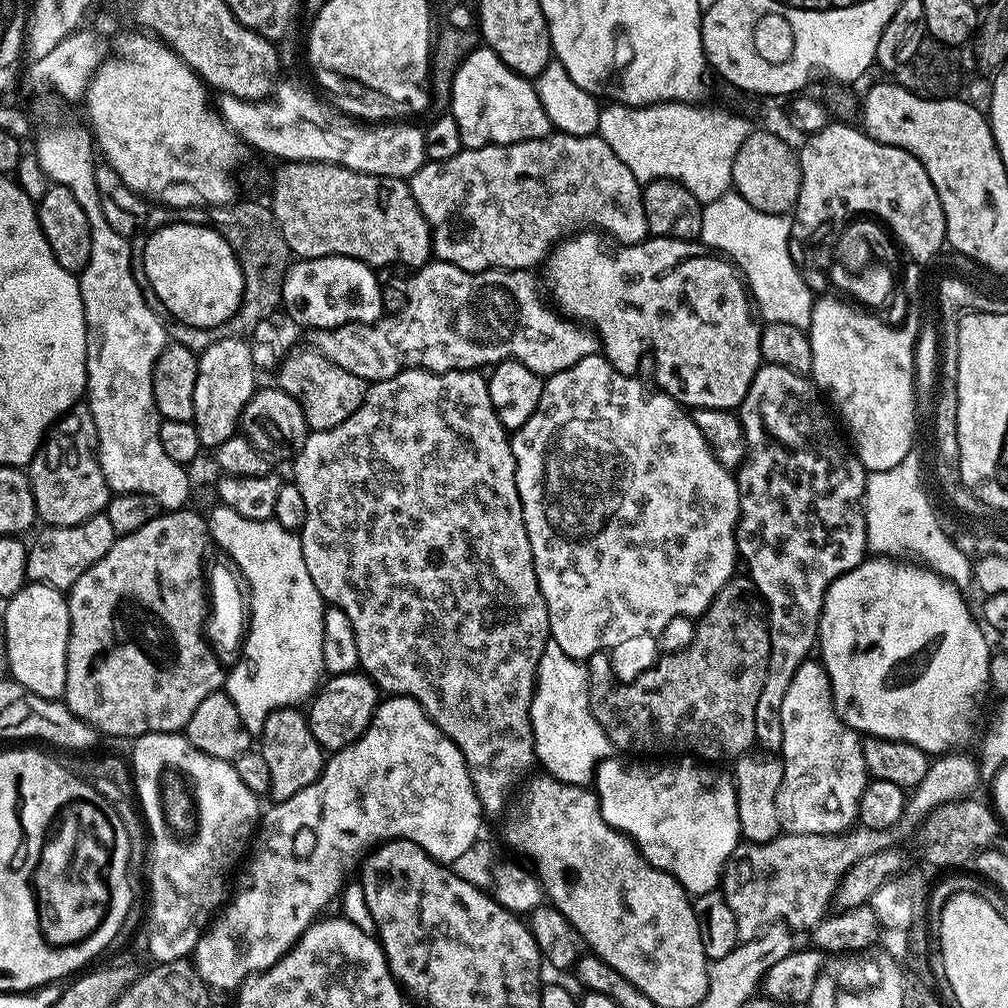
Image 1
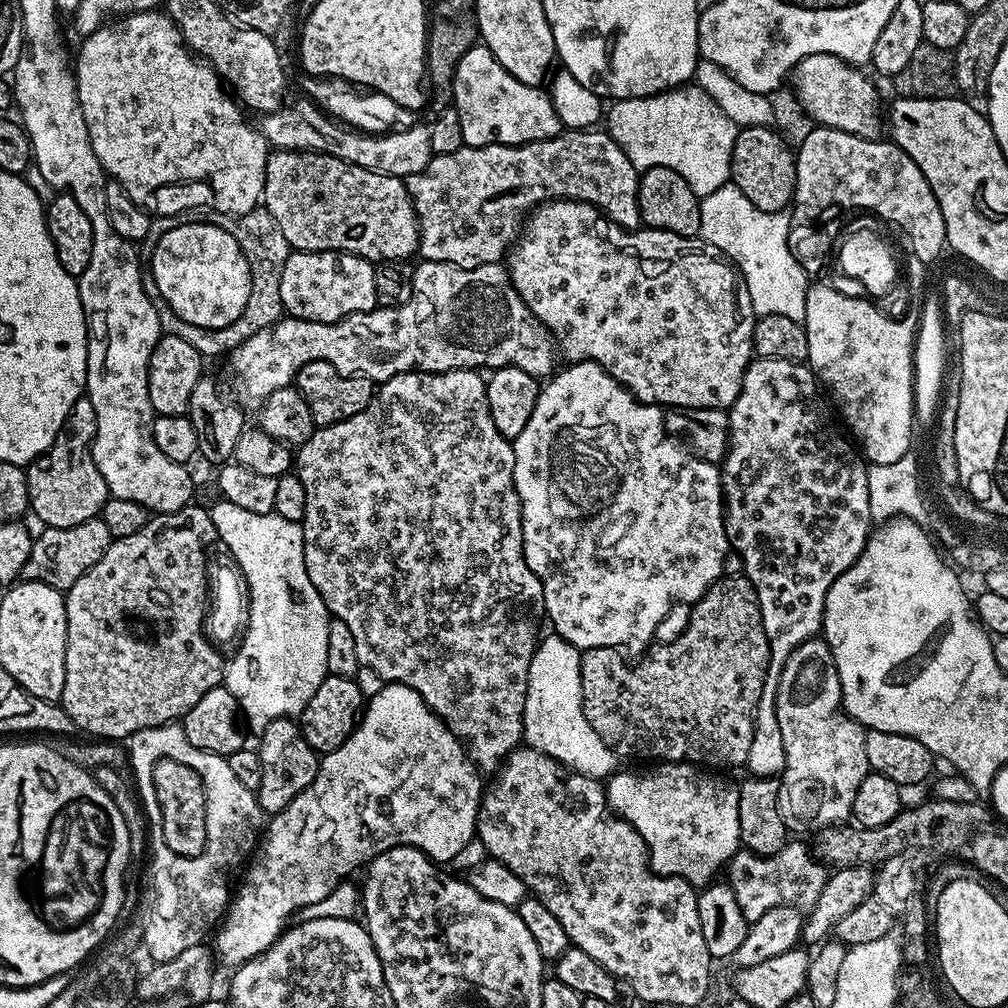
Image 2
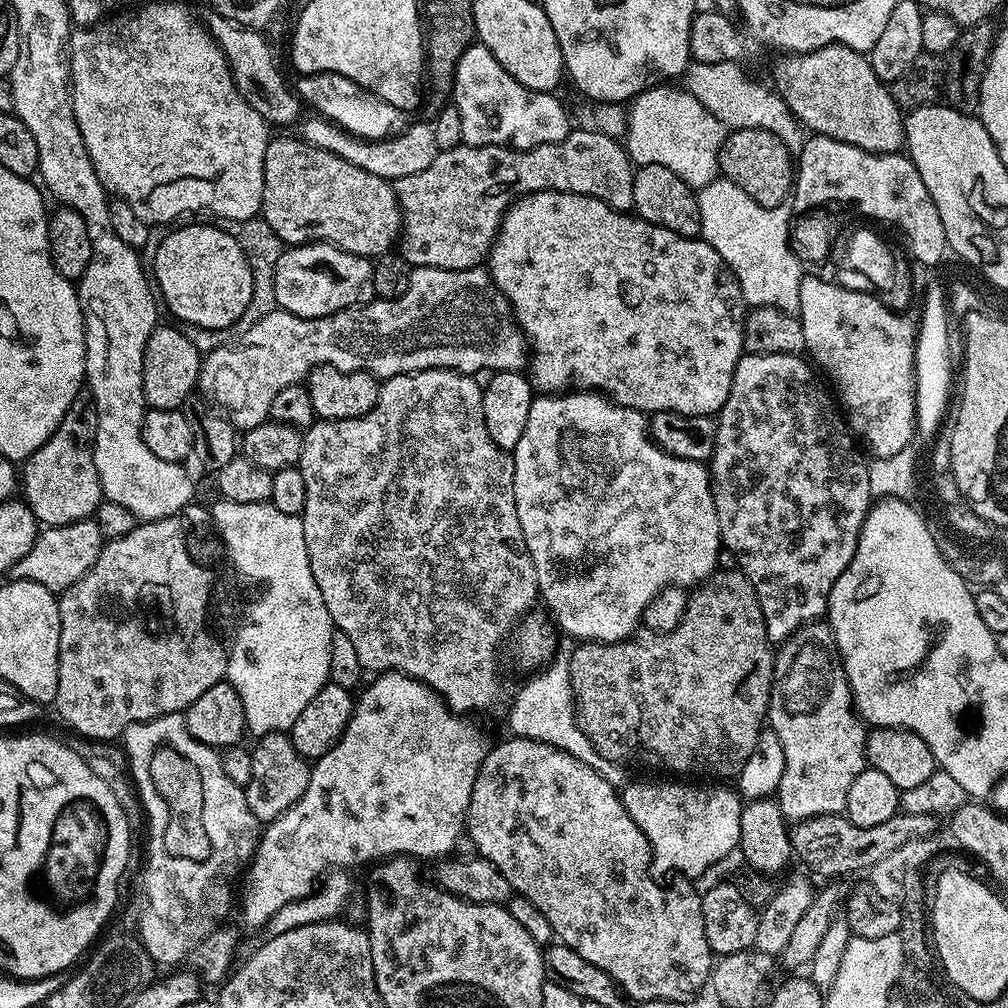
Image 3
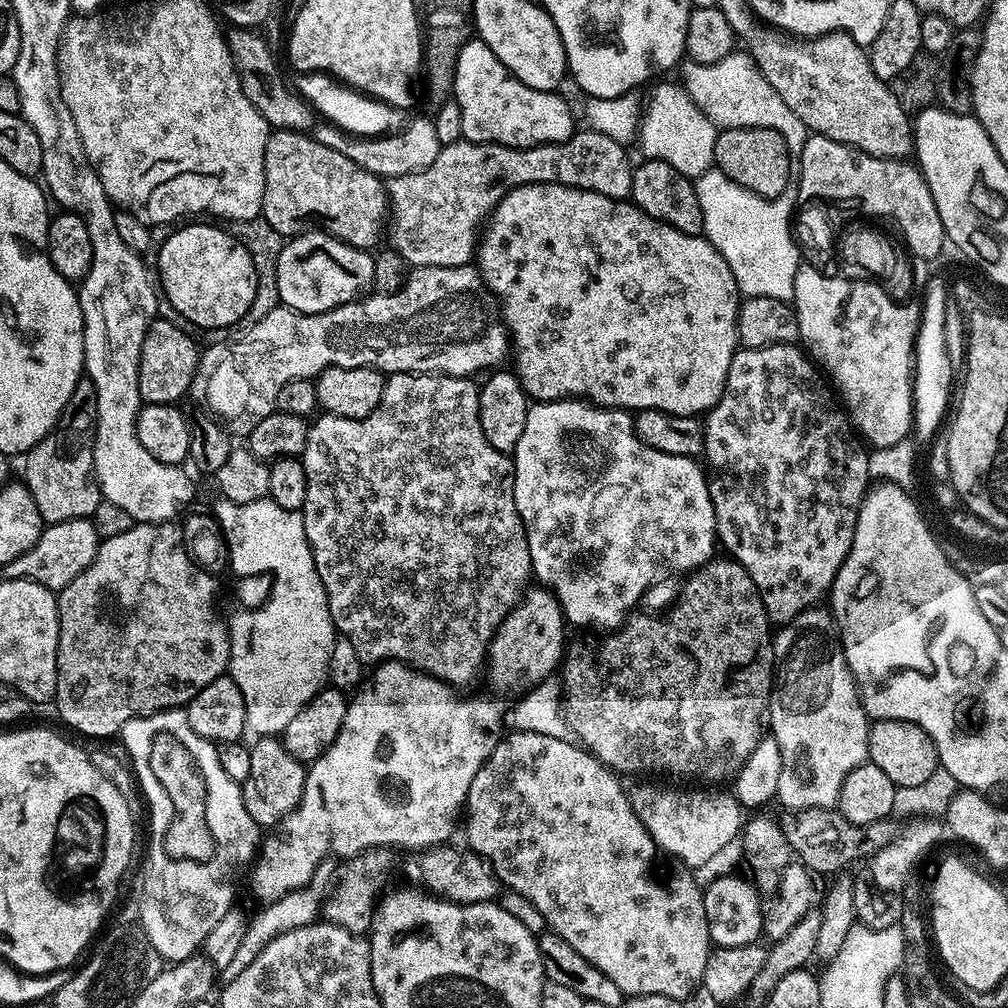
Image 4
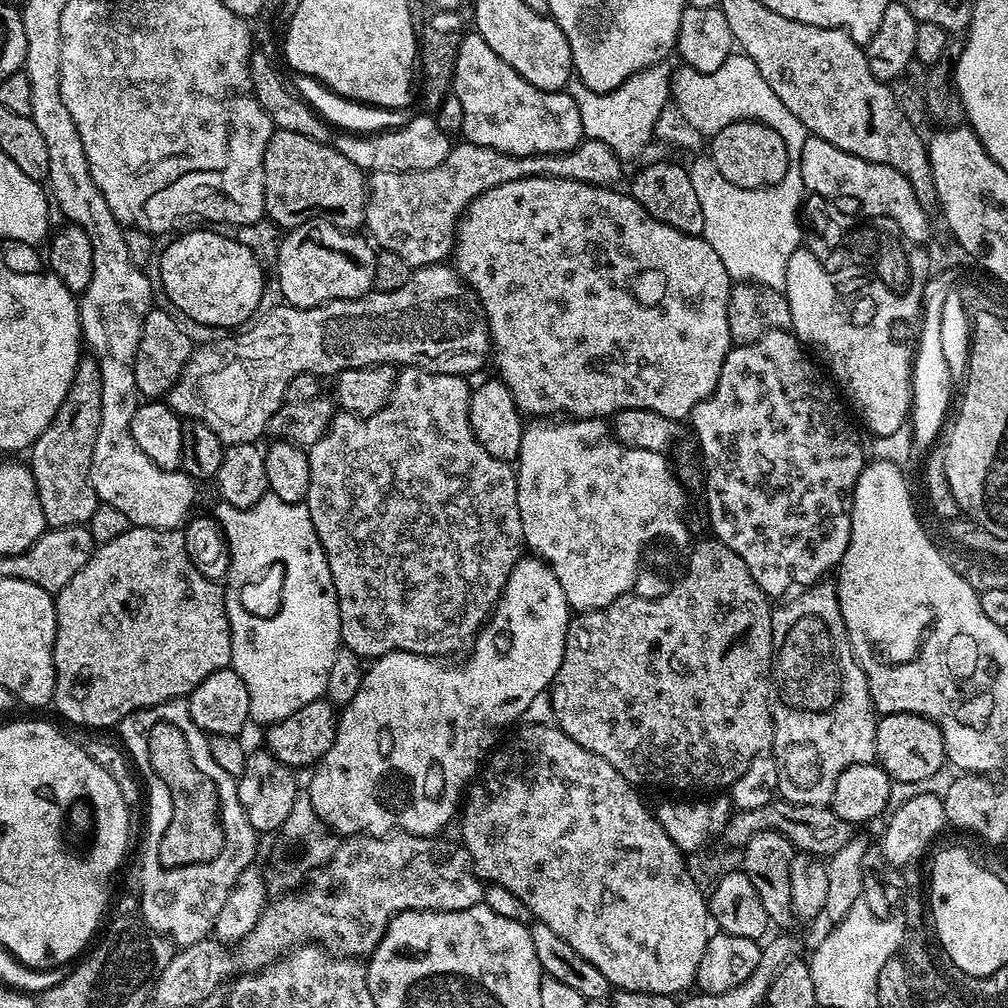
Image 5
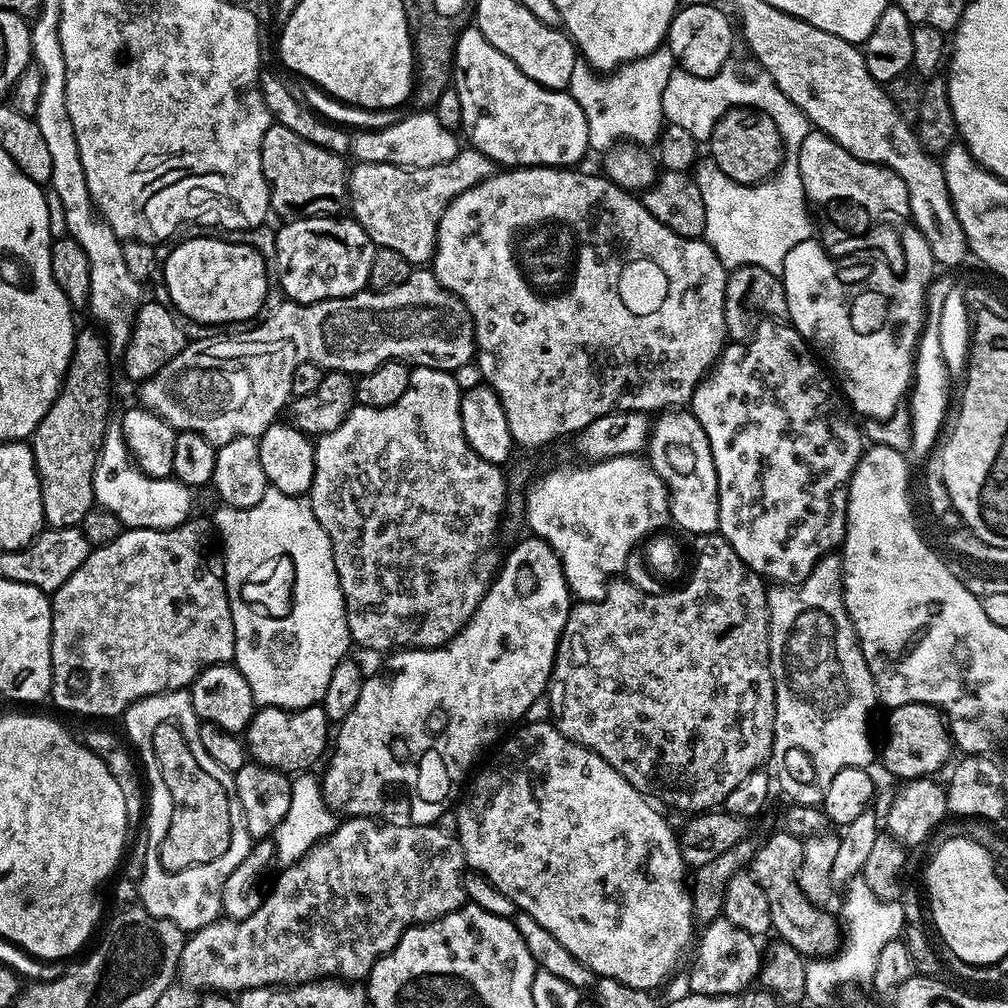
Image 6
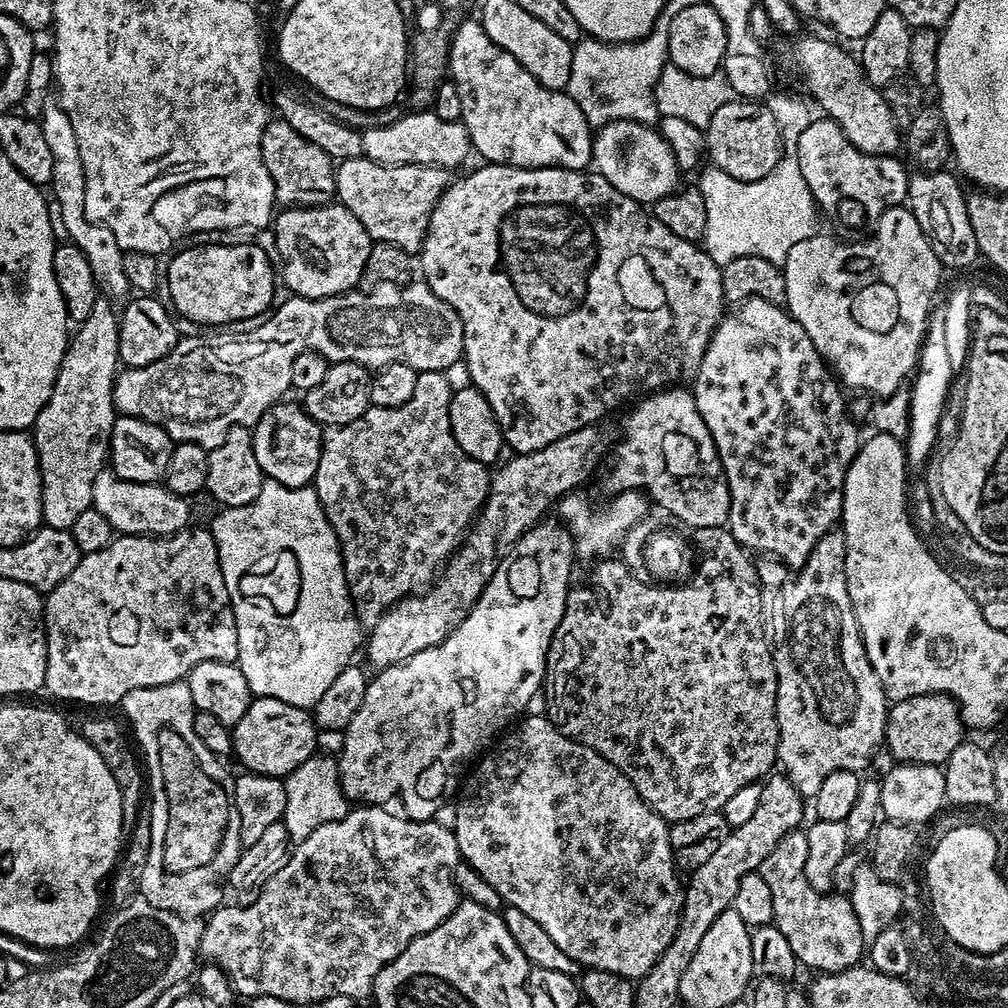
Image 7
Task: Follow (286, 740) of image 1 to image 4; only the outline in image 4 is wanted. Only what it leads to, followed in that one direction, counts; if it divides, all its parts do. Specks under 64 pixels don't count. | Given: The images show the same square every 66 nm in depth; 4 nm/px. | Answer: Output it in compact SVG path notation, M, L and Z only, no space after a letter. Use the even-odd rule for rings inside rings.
M262 736L253 741L250 744L250 778L242 785L244 805L250 810L250 818L254 818L261 829L268 830L271 824L278 826L300 805L306 768L286 750L283 739Z

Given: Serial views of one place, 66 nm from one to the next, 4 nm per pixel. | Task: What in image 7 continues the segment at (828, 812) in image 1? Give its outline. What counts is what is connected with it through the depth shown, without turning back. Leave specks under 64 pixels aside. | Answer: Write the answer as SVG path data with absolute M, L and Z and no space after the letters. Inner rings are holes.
M843 531L827 532L797 572L778 560L761 561L756 564L756 573L764 593L772 665L776 668L776 721L780 727L776 758L783 775L794 782L801 796L812 798L818 786L826 782L826 774L834 774L834 770L863 773L872 755L884 744L890 701L882 690L882 682L878 682L878 674L874 674L850 602Z

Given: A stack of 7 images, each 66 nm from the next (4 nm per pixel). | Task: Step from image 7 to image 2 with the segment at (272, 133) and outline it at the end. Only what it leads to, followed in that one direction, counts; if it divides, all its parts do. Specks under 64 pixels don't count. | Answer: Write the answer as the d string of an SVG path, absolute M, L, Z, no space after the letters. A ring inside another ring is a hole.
M285 148L269 151L262 208L263 211L272 215L274 222L278 222L278 230L282 230L289 249L297 252L349 252L355 256L361 256L363 260L373 262L404 262L407 261L407 256L415 257L420 247L420 227L416 221L416 211L408 193L407 183L401 177L387 176L381 172L366 170L357 164L347 164L342 158L334 158L325 152L295 152Z

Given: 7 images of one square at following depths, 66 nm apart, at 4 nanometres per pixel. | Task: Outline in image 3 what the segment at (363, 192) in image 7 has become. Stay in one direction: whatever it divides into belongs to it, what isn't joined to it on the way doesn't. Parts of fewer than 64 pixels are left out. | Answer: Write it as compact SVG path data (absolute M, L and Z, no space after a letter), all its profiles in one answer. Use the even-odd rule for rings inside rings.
M572 130L562 142L537 148L501 148L498 144L475 148L462 142L445 152L437 151L426 170L394 182L402 221L400 255L412 268L466 270L483 265L513 199L551 188L593 196L628 212L634 202L633 161L617 137L591 131Z

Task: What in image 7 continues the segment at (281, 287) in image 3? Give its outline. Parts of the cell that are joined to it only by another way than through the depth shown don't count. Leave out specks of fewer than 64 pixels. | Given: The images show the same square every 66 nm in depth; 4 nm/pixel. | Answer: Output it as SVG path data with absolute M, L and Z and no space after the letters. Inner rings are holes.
M338 202L316 208L288 206L274 216L274 252L280 255L284 284L292 296L317 300L353 291L364 279L366 258L370 258L373 243L362 222Z

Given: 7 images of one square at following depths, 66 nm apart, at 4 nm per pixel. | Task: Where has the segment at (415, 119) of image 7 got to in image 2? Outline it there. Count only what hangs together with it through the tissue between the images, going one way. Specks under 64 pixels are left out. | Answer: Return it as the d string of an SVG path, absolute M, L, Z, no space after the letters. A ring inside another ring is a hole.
M301 99L297 104L285 103L278 110L263 113L259 117L260 132L273 149L325 152L334 158L342 158L347 164L357 164L366 170L401 178L418 174L432 161L430 134L428 128L420 125L420 122L381 135L369 135L337 122L323 108L317 107L312 100Z

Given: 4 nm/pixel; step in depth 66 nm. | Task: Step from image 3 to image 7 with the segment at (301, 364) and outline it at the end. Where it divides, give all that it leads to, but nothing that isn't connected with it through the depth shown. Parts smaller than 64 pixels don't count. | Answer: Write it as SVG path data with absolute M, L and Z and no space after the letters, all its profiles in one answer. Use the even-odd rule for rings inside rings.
M423 282L377 284L367 290L353 290L317 300L292 296L278 308L262 320L258 330L238 337L226 337L216 342L218 344L213 348L211 335L183 337L177 339L166 358L158 358L158 362L150 362L150 366L124 368L117 375L112 391L117 413L137 416L162 426L174 442L197 444L211 450L222 446L226 434L234 426L256 425L268 408L285 399L284 391L292 388L290 366L303 352L321 352L333 364L353 360L369 370L379 370L387 364L405 364L414 366L419 373L444 373L464 354L462 318L458 318L455 310Z

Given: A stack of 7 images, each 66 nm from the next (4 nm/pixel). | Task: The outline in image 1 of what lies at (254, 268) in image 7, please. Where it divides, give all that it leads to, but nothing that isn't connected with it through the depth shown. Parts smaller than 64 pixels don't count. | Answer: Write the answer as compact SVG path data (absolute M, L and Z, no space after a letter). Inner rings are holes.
M171 224L146 238L142 270L169 317L195 328L216 328L235 316L244 297L244 271L224 236L203 224Z

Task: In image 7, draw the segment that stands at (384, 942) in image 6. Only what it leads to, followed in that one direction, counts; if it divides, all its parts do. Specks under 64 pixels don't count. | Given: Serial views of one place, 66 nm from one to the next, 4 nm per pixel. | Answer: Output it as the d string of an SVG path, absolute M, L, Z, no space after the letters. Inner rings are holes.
M356 806L341 820L326 822L324 825L318 826L309 837L291 849L290 855L284 863L264 881L259 891L244 902L241 908L221 906L207 917L200 943L200 956L205 961L218 965L228 976L229 984L241 997L282 998L286 1002L294 1002L298 1006L311 1006L314 1002L335 996L344 996L353 1002L369 999L372 996L374 978L378 978L378 970L382 970L390 962L394 962L394 958L398 958L398 954L402 954L402 950L406 950L406 946L411 940L434 930L434 926L442 923L462 899L460 893L456 891L454 882L454 870L462 860L455 831L438 826L435 819L409 820L403 814L395 816L394 813L387 812L388 810L384 806Z

